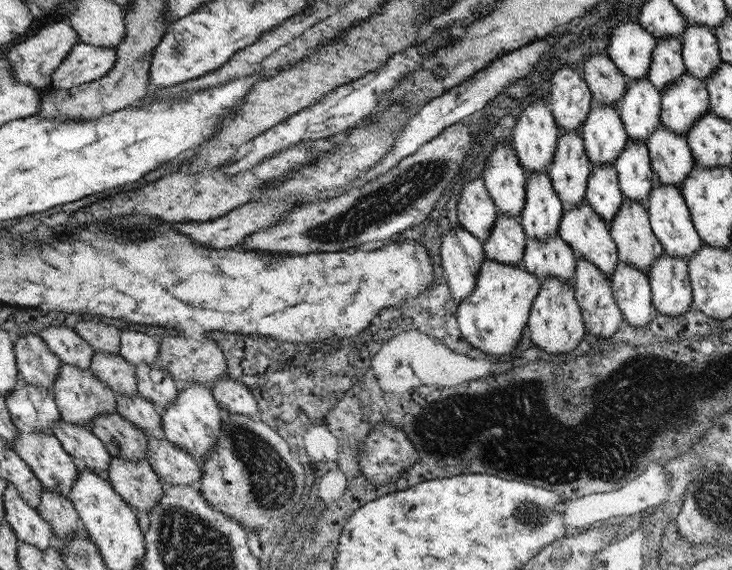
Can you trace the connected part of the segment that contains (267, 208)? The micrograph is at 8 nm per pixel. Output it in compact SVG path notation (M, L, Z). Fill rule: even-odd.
M557 30L555 36L537 38L535 42L531 42L531 44L527 44L527 46L523 46L523 48L511 50L511 52L507 52L505 56L495 58L487 68L483 68L483 70L475 72L473 76L469 76L465 82L461 82L461 84L449 88L447 92L443 92L441 96L429 100L425 106L419 108L419 112L417 112L413 118L409 118L407 126L401 130L401 134L399 134L397 140L395 140L395 146L387 152L387 156L385 156L377 166L373 166L371 170L365 170L361 176L357 176L357 178L355 178L351 184L347 184L347 186L341 186L341 188L337 188L337 190L327 190L327 192L321 192L321 194L313 194L313 196L309 196L309 194L307 194L307 196L297 196L297 194L293 194L293 196L285 196L283 200L281 200L281 198L279 198L279 200L277 200L277 198L275 198L275 200L267 200L267 202L265 202L265 200L263 200L263 202L255 200L255 202L237 206L237 208L233 208L231 212L227 212L225 216L215 218L215 220L209 220L209 222L177 222L177 224L173 224L173 226L175 226L175 230L177 230L179 234L185 234L187 238L191 238L193 244L207 246L207 248L211 248L211 250L217 250L217 248L225 248L225 250L229 250L229 248L239 248L239 244L243 244L245 238L249 238L253 232L263 230L263 228L273 226L273 224L279 224L279 220L281 220L289 210L301 206L301 204L309 204L309 202L315 202L315 200L337 198L337 196L341 196L341 194L345 194L345 192L349 192L349 190L361 188L363 184L367 184L367 182L375 180L377 176L385 174L387 170L395 168L399 160L403 160L405 156L411 156L413 152L417 152L419 146L423 146L423 144L427 144L429 140L433 140L435 136L439 136L439 134L441 134L445 128L449 128L451 124L461 124L461 122L465 122L465 120L469 120L469 118L475 118L475 116L487 106L489 100L493 100L495 96L499 96L499 94L503 92L503 88L509 88L509 86L515 84L517 80L525 78L525 76L533 70L533 66L539 62L539 58L541 58L545 52L549 52L549 48L555 44L555 38L559 38L559 36L561 36L561 34L559 34L559 30Z

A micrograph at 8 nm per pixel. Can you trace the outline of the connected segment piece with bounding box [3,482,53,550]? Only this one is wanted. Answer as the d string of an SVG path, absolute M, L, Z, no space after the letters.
M7 482L7 490L3 496L5 504L5 522L9 524L11 532L15 532L17 540L23 544L35 546L35 550L47 550L51 546L51 526L49 522L31 508L15 490L13 484Z

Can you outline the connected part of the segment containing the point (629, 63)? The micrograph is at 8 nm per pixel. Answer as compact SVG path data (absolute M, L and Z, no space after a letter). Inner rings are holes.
M621 22L613 28L607 46L607 56L627 80L643 80L651 70L657 40L643 30L639 22Z

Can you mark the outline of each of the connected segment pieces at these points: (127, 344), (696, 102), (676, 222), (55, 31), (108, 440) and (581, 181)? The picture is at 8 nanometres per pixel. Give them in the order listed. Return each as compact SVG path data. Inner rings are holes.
M121 332L121 340L119 340L121 348L119 348L119 356L123 360L127 360L129 364L133 364L137 368L137 364L145 364L145 366L155 366L157 364L157 356L159 356L159 346L155 344L155 340L147 334L141 332Z
M687 72L661 94L661 126L687 138L687 132L709 112L707 84L691 78Z
M655 182L655 186L651 186L651 194L647 196L647 214L649 214L651 230L655 232L657 240L661 242L665 254L669 254L669 256L681 256L685 260L691 260L691 256L703 246L703 240L701 240L699 232L693 226L691 210L683 202L681 190L677 186Z
M67 20L53 22L49 26L41 26L41 30L37 34L33 34L31 38L27 36L27 40L11 44L13 48L5 54L5 60L7 60L7 64L11 64L11 72L17 80L17 84L29 86L33 90L47 90L51 86L53 70L67 58L69 50L77 42L79 42L79 34L67 24Z
M117 412L99 414L91 422L91 434L95 434L109 456L127 458L127 460L145 460L149 450L149 440L143 430L139 430L133 422L125 420Z
M559 130L557 154L549 166L547 176L553 182L555 194L563 202L563 208L575 208L585 200L587 182L591 176L591 160L587 156L581 130L565 134Z

